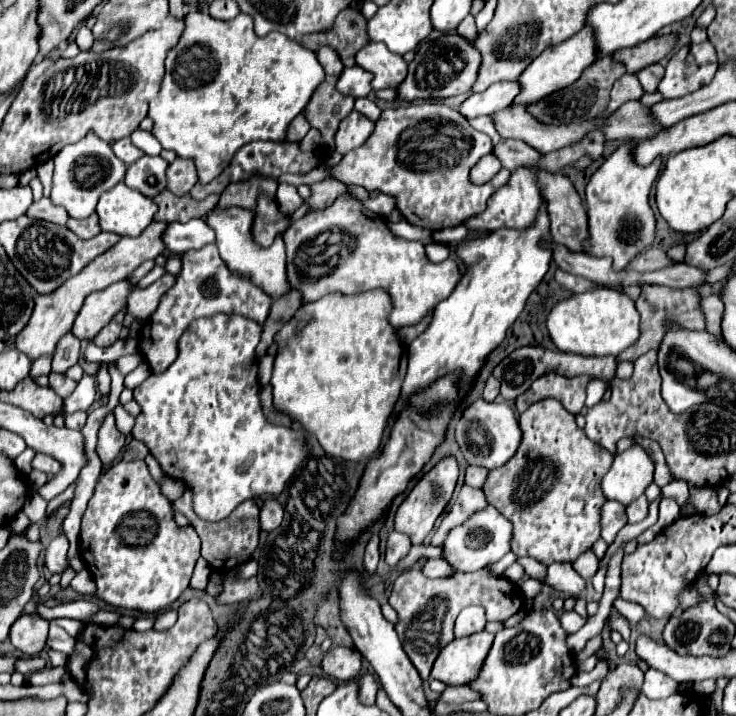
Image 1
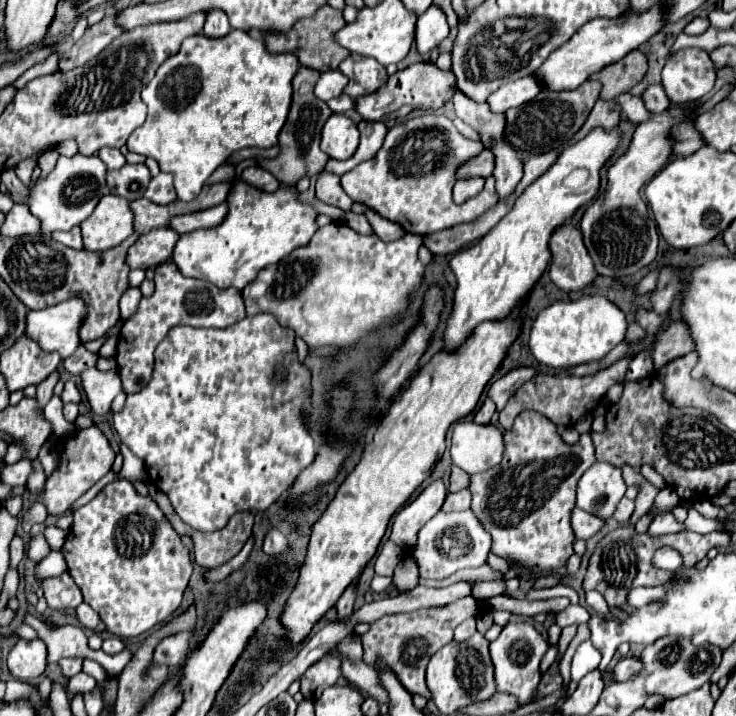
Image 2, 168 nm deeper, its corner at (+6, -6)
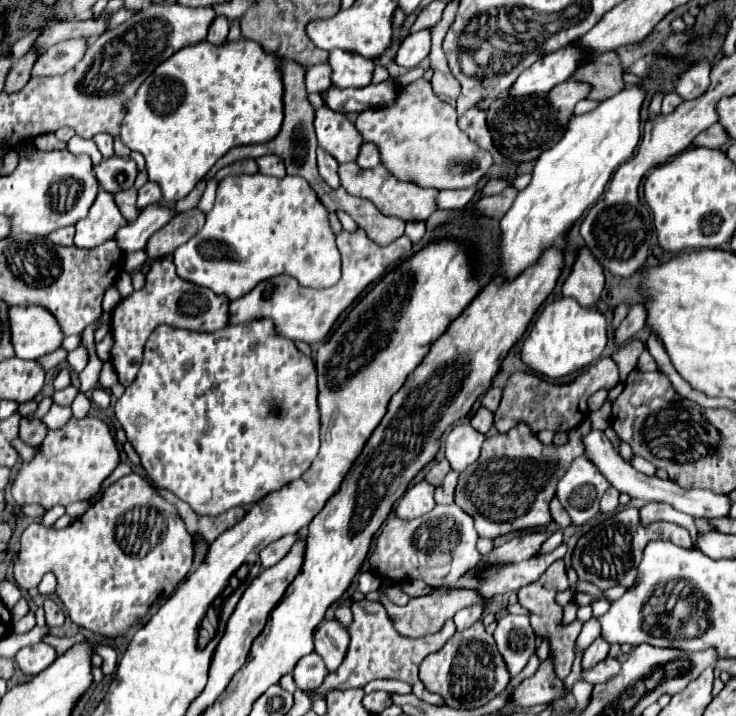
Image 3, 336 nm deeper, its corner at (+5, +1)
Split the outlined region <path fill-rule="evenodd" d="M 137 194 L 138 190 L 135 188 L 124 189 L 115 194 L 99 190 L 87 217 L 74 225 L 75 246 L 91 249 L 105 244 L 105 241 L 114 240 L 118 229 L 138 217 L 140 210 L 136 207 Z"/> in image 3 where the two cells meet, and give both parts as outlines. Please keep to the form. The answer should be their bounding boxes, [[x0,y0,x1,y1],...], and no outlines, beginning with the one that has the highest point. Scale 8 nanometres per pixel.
[[114,188,140,222],[74,190,127,249]]

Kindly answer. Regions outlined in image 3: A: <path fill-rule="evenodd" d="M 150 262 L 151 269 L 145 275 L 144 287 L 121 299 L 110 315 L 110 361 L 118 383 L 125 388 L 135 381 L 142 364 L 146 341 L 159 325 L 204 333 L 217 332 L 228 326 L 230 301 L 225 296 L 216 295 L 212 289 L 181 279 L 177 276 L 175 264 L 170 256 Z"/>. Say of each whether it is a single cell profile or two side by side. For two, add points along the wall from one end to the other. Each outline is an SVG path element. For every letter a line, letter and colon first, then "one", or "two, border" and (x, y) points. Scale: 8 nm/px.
A: one

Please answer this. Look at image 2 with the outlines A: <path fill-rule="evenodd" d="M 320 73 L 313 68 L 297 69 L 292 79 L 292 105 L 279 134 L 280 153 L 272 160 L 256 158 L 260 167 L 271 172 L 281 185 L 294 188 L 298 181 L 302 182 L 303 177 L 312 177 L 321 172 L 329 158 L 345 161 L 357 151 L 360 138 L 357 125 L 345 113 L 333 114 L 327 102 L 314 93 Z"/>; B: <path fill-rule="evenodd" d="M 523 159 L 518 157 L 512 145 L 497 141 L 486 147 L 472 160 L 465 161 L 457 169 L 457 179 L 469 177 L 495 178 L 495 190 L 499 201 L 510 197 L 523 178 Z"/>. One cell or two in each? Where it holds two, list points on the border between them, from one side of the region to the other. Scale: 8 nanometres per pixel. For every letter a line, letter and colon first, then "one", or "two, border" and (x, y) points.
A: two, border (332, 113), (321, 129), (319, 143), (319, 147), (329, 157)
B: two, border (490, 147), (490, 151), (494, 156), (493, 176)

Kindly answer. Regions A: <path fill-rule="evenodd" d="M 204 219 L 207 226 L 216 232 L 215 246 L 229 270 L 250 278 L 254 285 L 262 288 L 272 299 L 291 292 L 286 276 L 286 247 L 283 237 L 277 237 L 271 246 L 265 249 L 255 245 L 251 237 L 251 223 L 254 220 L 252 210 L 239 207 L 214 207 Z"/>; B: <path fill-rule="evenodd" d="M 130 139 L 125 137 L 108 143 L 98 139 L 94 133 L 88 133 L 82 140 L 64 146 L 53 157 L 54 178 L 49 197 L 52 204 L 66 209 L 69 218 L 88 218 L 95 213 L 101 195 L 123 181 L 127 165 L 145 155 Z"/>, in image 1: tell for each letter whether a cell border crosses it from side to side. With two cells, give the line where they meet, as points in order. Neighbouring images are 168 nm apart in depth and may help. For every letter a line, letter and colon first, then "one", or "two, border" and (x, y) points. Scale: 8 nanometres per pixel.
A: one
B: two, border (111, 143), (110, 149), (127, 164)

